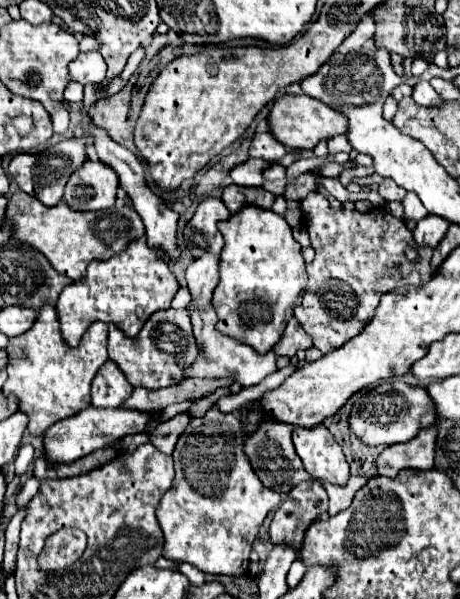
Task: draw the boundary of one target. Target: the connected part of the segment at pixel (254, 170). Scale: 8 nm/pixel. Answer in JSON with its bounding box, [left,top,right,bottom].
[231,159,271,187]

